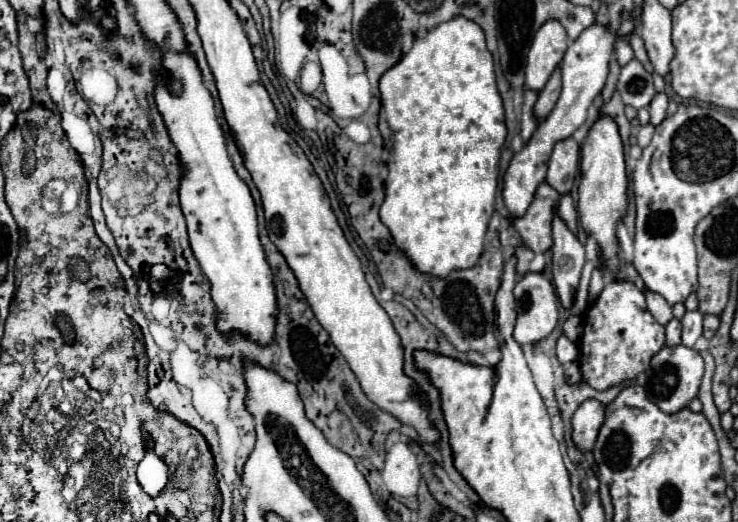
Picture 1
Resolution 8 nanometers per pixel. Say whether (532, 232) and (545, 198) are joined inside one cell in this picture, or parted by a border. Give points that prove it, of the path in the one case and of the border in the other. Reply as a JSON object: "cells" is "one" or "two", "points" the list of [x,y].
{"cells":"one","points":[[542,216]]}

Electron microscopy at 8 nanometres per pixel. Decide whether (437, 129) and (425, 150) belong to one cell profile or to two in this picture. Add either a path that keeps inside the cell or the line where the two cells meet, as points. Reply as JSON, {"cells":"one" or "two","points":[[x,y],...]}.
{"cells":"one","points":[[431,140]]}

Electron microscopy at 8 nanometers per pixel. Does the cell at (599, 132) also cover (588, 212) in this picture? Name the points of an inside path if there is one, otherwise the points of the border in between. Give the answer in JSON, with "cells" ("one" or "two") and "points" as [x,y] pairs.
{"cells":"one","points":[[596,172]]}

